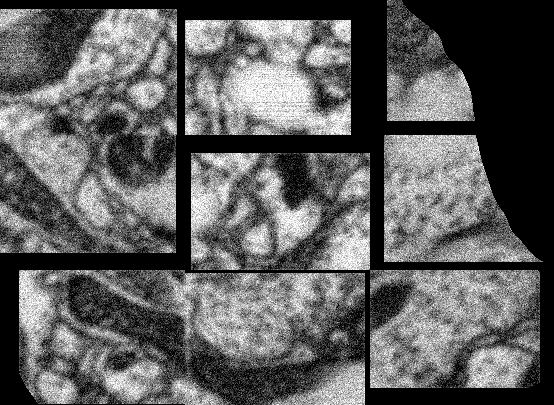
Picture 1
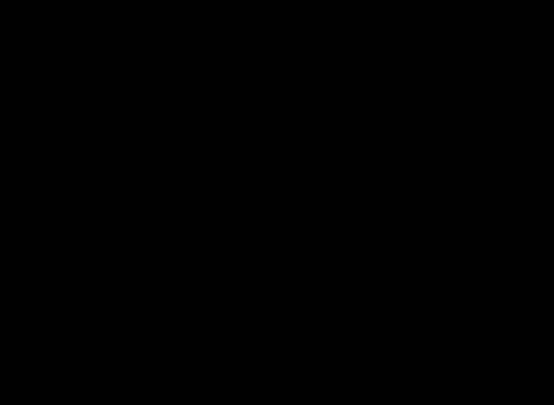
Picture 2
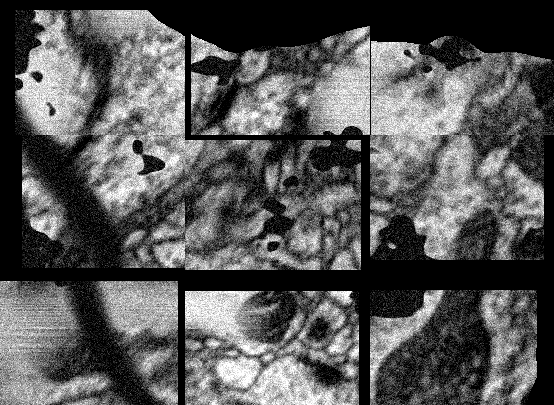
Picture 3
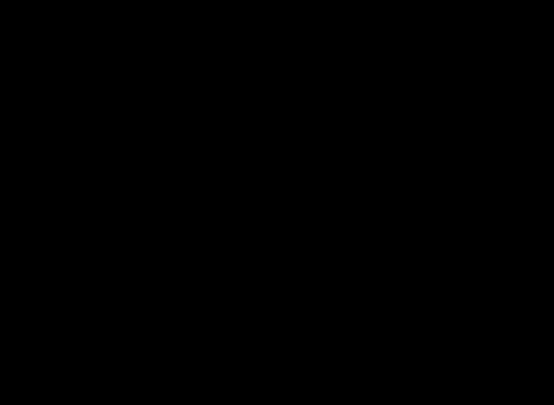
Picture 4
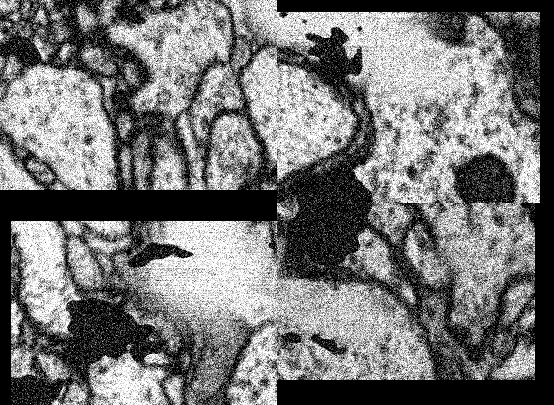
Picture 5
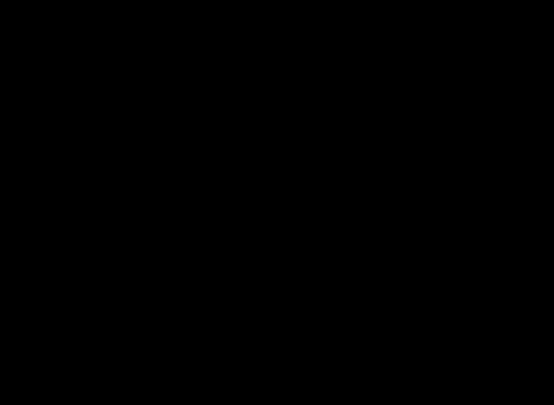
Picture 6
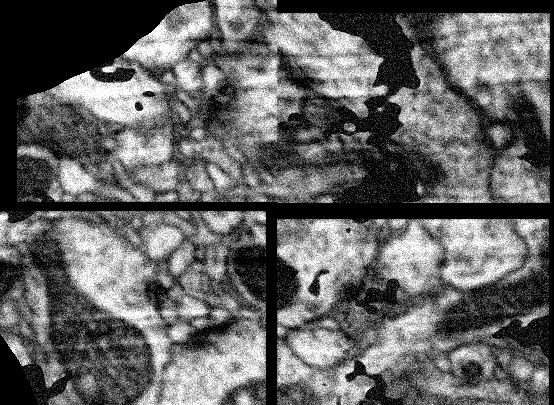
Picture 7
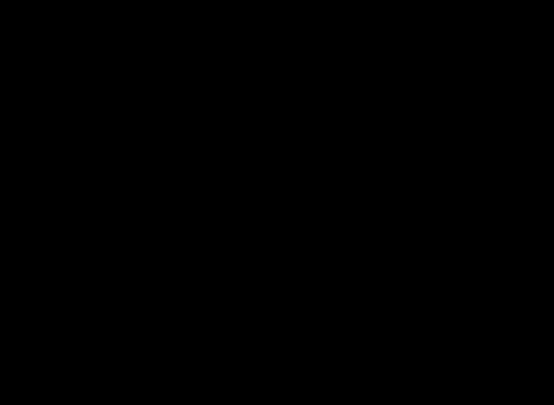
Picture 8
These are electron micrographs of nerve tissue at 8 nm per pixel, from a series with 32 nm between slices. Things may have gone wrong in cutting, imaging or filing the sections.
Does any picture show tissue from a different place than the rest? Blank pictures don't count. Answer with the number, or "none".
5

